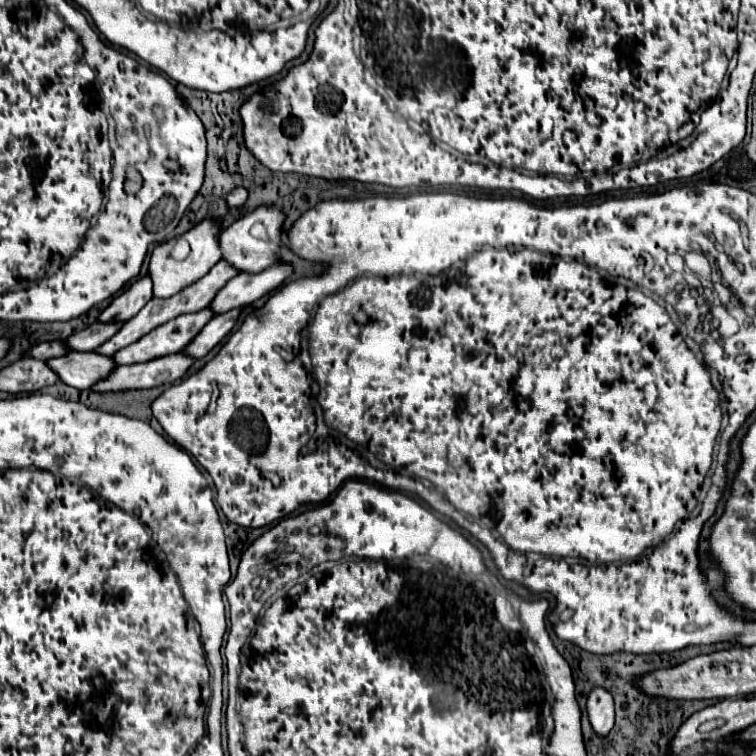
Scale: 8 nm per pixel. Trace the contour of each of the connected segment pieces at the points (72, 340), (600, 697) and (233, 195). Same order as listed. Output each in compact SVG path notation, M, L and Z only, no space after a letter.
M93 323L87 329L69 335L63 343L71 349L71 351L93 351L95 347L99 347L101 343L105 343L107 339L111 339L111 335L115 335L115 331L121 327L121 323Z
M597 687L591 691L587 699L587 719L591 723L591 729L597 737L607 737L615 723L615 711L613 711L613 697L609 691Z
M237 187L237 189L233 189L229 195L227 195L227 207L229 209L237 209L237 207L241 207L243 203L245 203L245 199L247 199L247 191L243 189L243 187Z

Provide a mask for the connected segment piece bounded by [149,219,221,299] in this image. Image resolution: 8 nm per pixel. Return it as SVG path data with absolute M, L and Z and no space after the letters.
M205 219L199 225L195 225L193 229L189 229L185 233L185 239L187 239L187 243L191 247L191 253L183 261L175 261L175 259L169 257L169 251L171 251L171 247L173 247L175 241L157 245L153 249L153 253L151 253L151 263L149 263L149 277L153 281L153 297L169 299L175 293L179 293L181 289L185 289L187 285L195 283L203 275L207 275L209 269L221 259L221 249L217 249L217 235L219 235L219 223L211 221L211 219Z

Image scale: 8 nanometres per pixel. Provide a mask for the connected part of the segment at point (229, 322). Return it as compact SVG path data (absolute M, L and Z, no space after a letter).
M233 309L225 315L215 315L199 333L193 337L193 341L183 349L183 353L191 359L203 359L235 325L241 309Z

